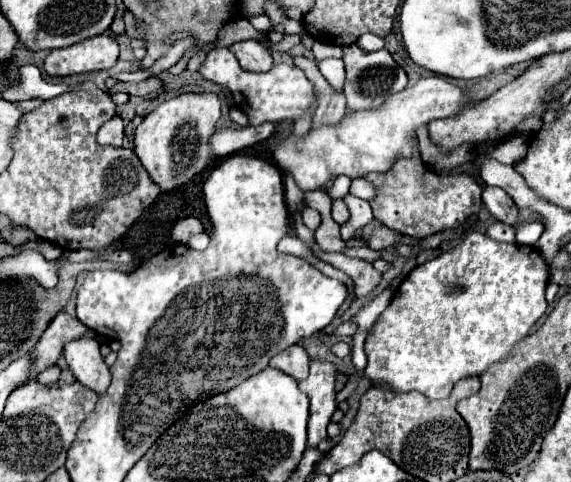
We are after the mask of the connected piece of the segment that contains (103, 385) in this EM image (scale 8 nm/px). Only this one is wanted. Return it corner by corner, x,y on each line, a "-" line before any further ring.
78,338
64,344
62,350
76,380
102,394
110,384
110,370
100,356
100,344
94,338

